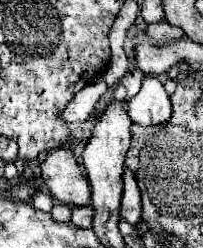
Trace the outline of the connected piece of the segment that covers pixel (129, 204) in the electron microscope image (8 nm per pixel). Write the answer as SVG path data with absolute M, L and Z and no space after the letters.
M124 169L122 175L124 181L124 191L122 191L122 205L120 205L120 217L132 225L136 225L142 217L142 207L140 207L140 191L136 185L136 179L130 169Z

